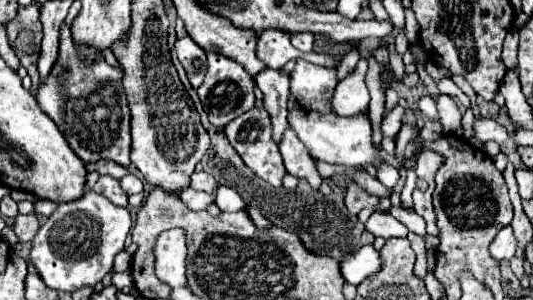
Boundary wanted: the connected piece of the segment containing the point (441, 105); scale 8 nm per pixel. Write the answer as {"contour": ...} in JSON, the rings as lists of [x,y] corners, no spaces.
{"contour":[[[440,95],[436,99],[436,105],[438,105],[438,115],[440,115],[440,121],[442,121],[444,133],[462,137],[462,125],[460,125],[462,113],[460,113],[458,105],[454,103],[454,99],[450,95]]]}

